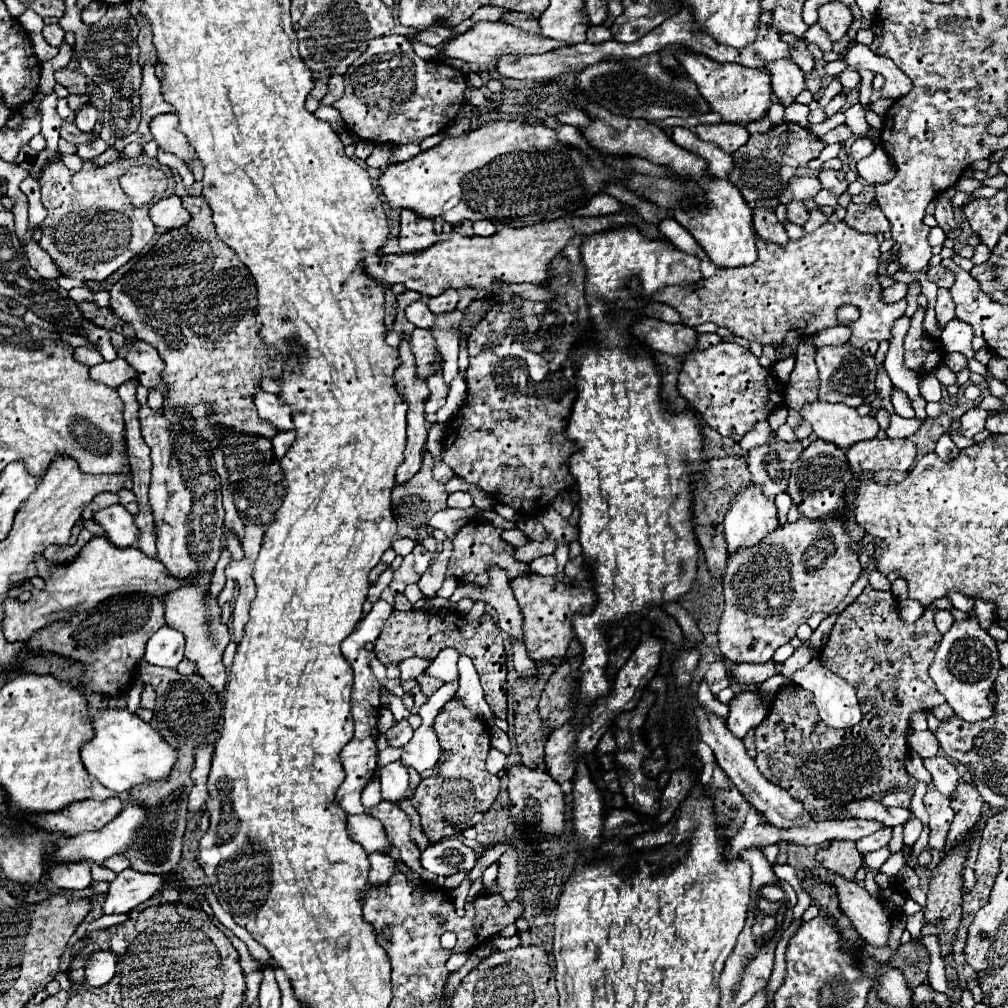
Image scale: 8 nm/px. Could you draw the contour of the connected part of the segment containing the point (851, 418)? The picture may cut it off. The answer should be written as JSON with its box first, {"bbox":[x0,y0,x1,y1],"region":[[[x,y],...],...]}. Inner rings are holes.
{"bbox":[800,401,880,449],"region":[[[814,401],[804,405],[800,415],[812,425],[818,439],[834,443],[840,449],[848,449],[864,439],[874,439],[880,429],[874,417],[860,417],[856,409],[844,403]]]}

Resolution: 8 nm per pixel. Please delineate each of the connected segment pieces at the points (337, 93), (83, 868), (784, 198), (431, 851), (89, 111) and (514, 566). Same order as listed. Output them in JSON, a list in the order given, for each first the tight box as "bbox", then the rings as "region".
[{"bbox":[320,75,344,105],"region":[[[332,75],[328,79],[328,93],[320,99],[320,105],[332,105],[336,99],[340,99],[344,93],[344,81],[342,75]]]},{"bbox":[48,861,92,889],"region":[[[80,861],[80,863],[72,863],[72,865],[60,865],[60,867],[52,867],[48,871],[52,883],[60,889],[86,889],[92,883],[90,877],[90,865]]]},{"bbox":[780,177,820,207],"region":[[[794,177],[792,179],[792,189],[786,189],[780,195],[780,205],[788,207],[790,201],[798,201],[798,203],[806,203],[810,199],[816,197],[816,193],[820,191],[820,181],[816,177]]]},{"bbox":[422,839,476,875],"region":[[[444,839],[440,843],[428,845],[422,853],[422,867],[436,875],[454,875],[458,871],[468,873],[476,863],[476,853],[466,847],[460,839]]]},{"bbox":[74,105,96,131],"region":[[[86,105],[84,109],[80,109],[78,113],[76,113],[76,119],[74,119],[74,123],[76,123],[76,127],[80,129],[80,131],[92,131],[94,129],[94,125],[96,125],[96,109],[92,107],[92,105]]]},{"bbox":[446,519,530,587],"region":[[[478,519],[470,521],[468,525],[464,525],[458,531],[458,535],[454,537],[454,549],[452,549],[452,557],[448,561],[446,575],[454,575],[458,581],[468,581],[468,583],[484,587],[484,585],[488,585],[488,571],[492,569],[492,565],[498,565],[500,569],[504,569],[510,581],[520,577],[520,575],[530,573],[528,563],[520,563],[514,557],[516,547],[506,543],[500,535],[502,535],[500,527],[494,527],[494,525],[478,521]]]}]

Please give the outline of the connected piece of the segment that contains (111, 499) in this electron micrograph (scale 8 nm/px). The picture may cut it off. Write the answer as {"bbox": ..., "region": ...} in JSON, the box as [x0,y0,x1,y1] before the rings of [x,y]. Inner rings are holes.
{"bbox":[82,491,120,519],"region":[[[108,491],[100,493],[100,495],[96,495],[96,497],[92,499],[92,503],[84,509],[82,519],[90,519],[96,511],[100,511],[100,509],[104,509],[104,507],[108,507],[108,505],[114,505],[114,503],[118,503],[118,501],[120,501],[120,499],[118,499],[116,493],[108,493]]]}

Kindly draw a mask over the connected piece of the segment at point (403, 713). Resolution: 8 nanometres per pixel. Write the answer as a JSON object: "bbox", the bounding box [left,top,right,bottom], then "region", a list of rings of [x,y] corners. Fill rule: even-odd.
{"bbox":[384,694,411,721],"region":[[[389,694],[384,703],[388,705],[397,721],[406,720],[411,715],[410,710],[402,703],[401,698],[394,694]]]}

